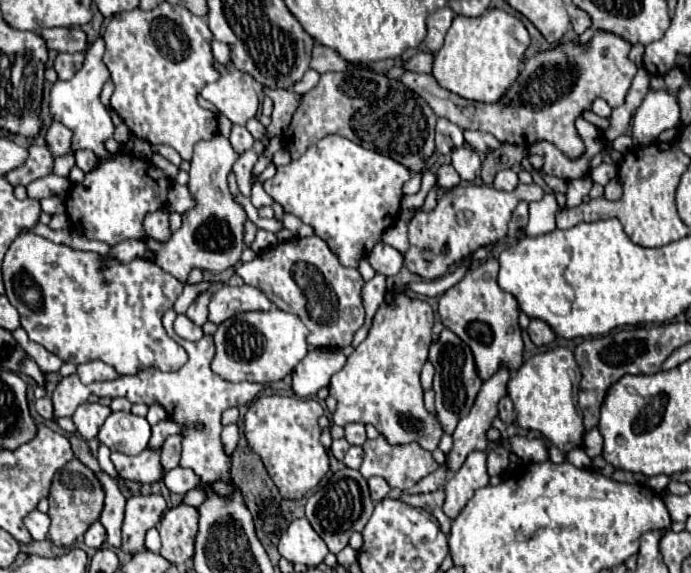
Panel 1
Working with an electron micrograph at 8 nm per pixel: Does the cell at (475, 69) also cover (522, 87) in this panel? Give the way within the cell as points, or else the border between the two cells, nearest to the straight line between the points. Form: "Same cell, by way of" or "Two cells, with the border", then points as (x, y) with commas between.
Two cells, with the border (440, 86), (467, 100), (495, 103), (501, 99), (501, 96), (505, 95), (505, 92), (517, 79), (520, 65), (524, 62), (524, 59)

